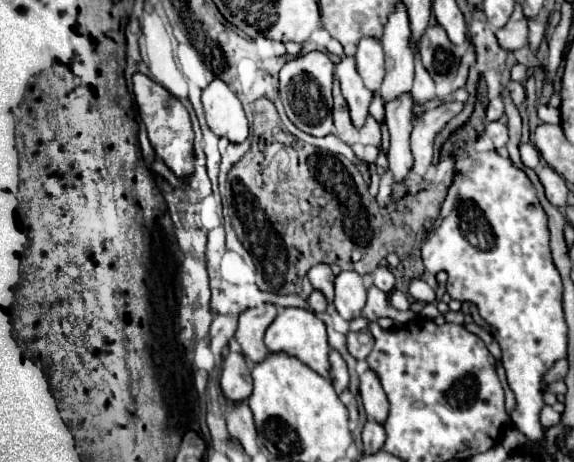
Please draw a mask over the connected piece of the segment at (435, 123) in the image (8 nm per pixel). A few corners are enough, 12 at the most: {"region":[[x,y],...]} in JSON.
{"region":[[463,103],[425,111],[409,137],[411,173],[419,177],[433,157],[435,135]]}

